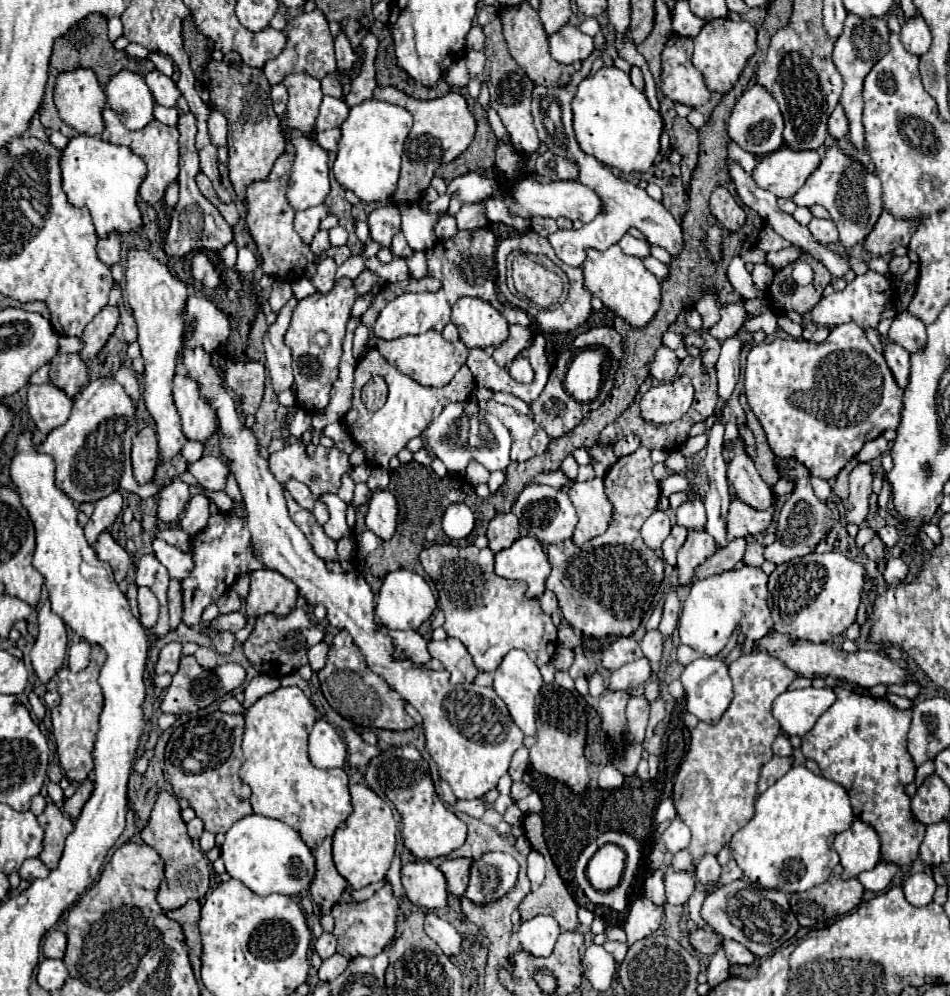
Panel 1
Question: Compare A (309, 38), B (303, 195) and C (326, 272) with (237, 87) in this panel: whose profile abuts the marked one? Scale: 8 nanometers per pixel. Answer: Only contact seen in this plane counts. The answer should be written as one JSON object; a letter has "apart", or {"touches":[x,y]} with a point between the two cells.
{"A":{"touches":[266,77]},"B":{"touches":[285,136]},"C":"apart"}

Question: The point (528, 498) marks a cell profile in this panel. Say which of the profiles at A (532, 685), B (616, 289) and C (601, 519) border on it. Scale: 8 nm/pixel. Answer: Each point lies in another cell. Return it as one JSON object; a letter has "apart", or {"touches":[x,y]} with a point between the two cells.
{"A":"apart","B":"apart","C":{"touches":[575,511]}}

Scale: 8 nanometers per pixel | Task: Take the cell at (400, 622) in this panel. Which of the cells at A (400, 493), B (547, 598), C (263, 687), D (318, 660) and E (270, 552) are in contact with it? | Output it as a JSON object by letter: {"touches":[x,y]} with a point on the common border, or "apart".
{"A":{"touches":[409,569]},"B":"apart","C":"apart","D":"apart","E":{"touches":[373,610]}}

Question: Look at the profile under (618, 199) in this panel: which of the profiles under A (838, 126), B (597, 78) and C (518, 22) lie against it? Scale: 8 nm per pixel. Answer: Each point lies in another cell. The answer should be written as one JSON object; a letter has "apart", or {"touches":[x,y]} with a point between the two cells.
{"A":"apart","B":{"touches":[577,140]},"C":{"touches":[549,86]}}

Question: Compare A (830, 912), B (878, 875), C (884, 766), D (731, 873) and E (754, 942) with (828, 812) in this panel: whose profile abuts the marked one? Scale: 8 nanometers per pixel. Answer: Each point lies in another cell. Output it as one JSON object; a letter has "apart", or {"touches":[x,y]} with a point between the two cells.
{"A":{"touches":[816,885]},"B":"apart","C":{"touches":[845,791]},"D":{"touches":[738,866]},"E":{"touches":[765,887]}}

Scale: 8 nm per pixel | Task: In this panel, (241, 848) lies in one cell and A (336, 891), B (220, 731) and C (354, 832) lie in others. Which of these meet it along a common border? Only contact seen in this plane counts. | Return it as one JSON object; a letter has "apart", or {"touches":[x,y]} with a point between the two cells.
{"A":{"touches":[315,870]},"B":{"touches":[237,821]},"C":"apart"}

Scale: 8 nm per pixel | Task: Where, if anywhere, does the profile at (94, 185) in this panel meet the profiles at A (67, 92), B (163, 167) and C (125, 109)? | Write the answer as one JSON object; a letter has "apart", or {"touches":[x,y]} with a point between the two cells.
{"A":{"touches":[89,135]},"B":{"touches":[133,153]},"C":"apart"}

